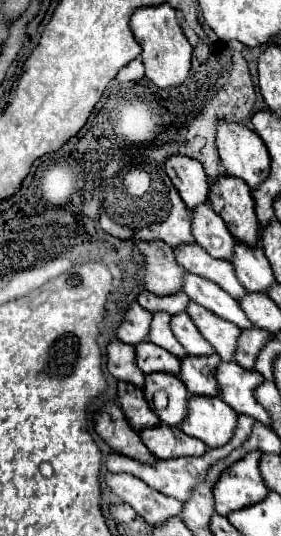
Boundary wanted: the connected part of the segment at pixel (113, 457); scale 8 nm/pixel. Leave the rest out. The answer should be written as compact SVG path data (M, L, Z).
M239 414L237 418L237 428L235 428L235 434L233 438L221 446L221 448L209 448L203 456L183 456L183 458L169 458L169 460L155 460L153 464L143 464L143 462L137 462L133 458L127 458L123 454L117 454L117 452L111 452L107 456L107 470L109 472L127 472L127 474L133 474L137 478L141 478L145 484L149 484L151 488L167 494L167 496L173 496L181 502L187 500L187 494L191 494L195 482L201 482L203 480L203 474L207 474L207 466L211 466L211 462L219 460L219 458L225 458L231 450L235 450L237 446L241 446L241 442L247 440L247 436L251 434L251 426L253 426L253 418L251 416L245 416L245 414Z

